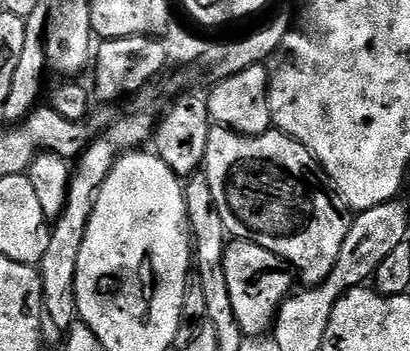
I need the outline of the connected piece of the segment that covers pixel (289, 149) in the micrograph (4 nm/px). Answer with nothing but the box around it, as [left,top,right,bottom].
[204,126,352,285]

